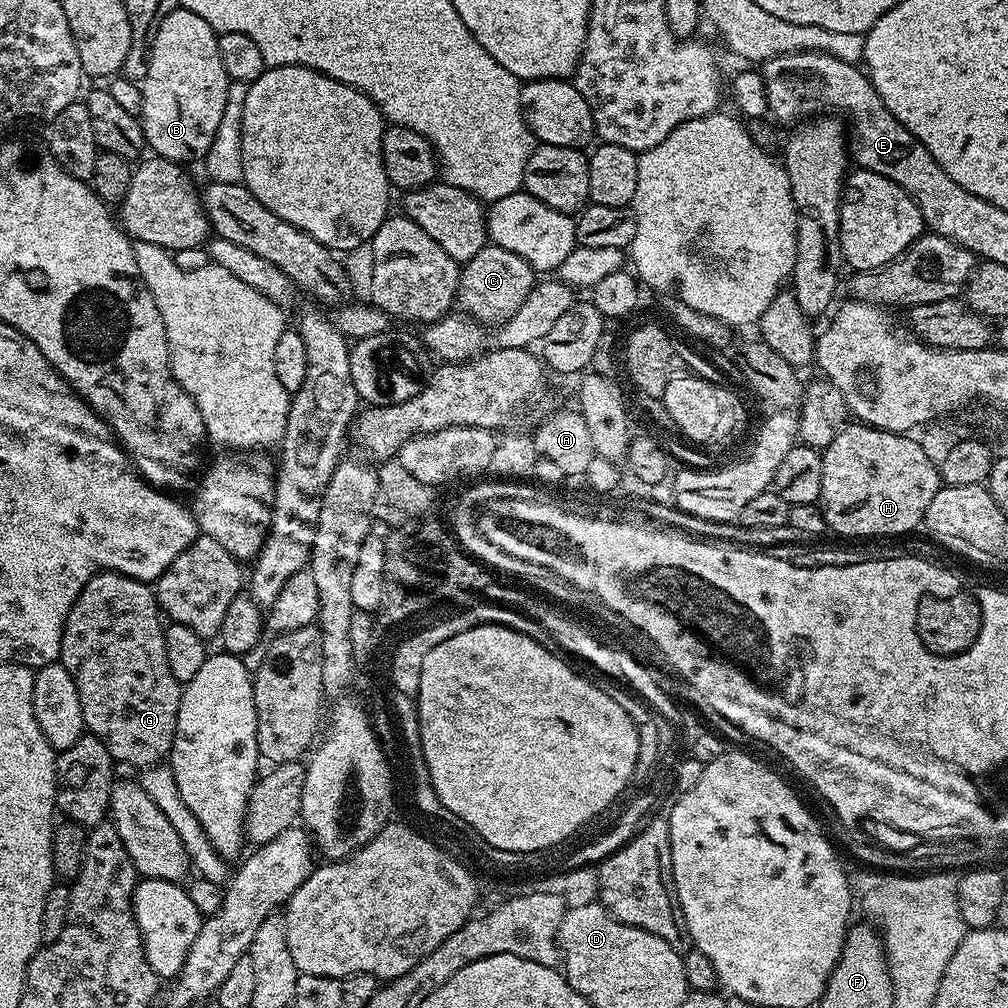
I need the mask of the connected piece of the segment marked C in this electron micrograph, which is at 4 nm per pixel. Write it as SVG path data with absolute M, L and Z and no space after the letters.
M489 243L474 258L467 260L460 269L460 284L456 288L456 300L465 313L482 324L499 326L516 313L518 306L526 302L534 283L534 273L518 254L502 250Z

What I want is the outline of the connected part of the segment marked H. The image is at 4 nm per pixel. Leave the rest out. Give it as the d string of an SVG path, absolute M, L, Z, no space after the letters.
M852 422L822 450L822 488L818 504L832 532L840 536L862 536L858 538L900 538L923 525L926 506L930 506L934 494L938 494L942 481L937 461L932 461L927 450L912 438L908 434L884 432L870 424Z

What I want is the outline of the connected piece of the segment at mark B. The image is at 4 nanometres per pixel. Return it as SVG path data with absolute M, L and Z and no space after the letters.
M179 6L170 14L166 14L166 18L162 18L158 34L154 34L150 50L150 70L140 89L142 110L139 121L144 128L147 147L165 160L203 161L215 140L216 131L222 122L222 110L226 110L230 83L226 70L222 70L222 58L218 58L217 35L218 33L209 24L198 18L198 14Z

